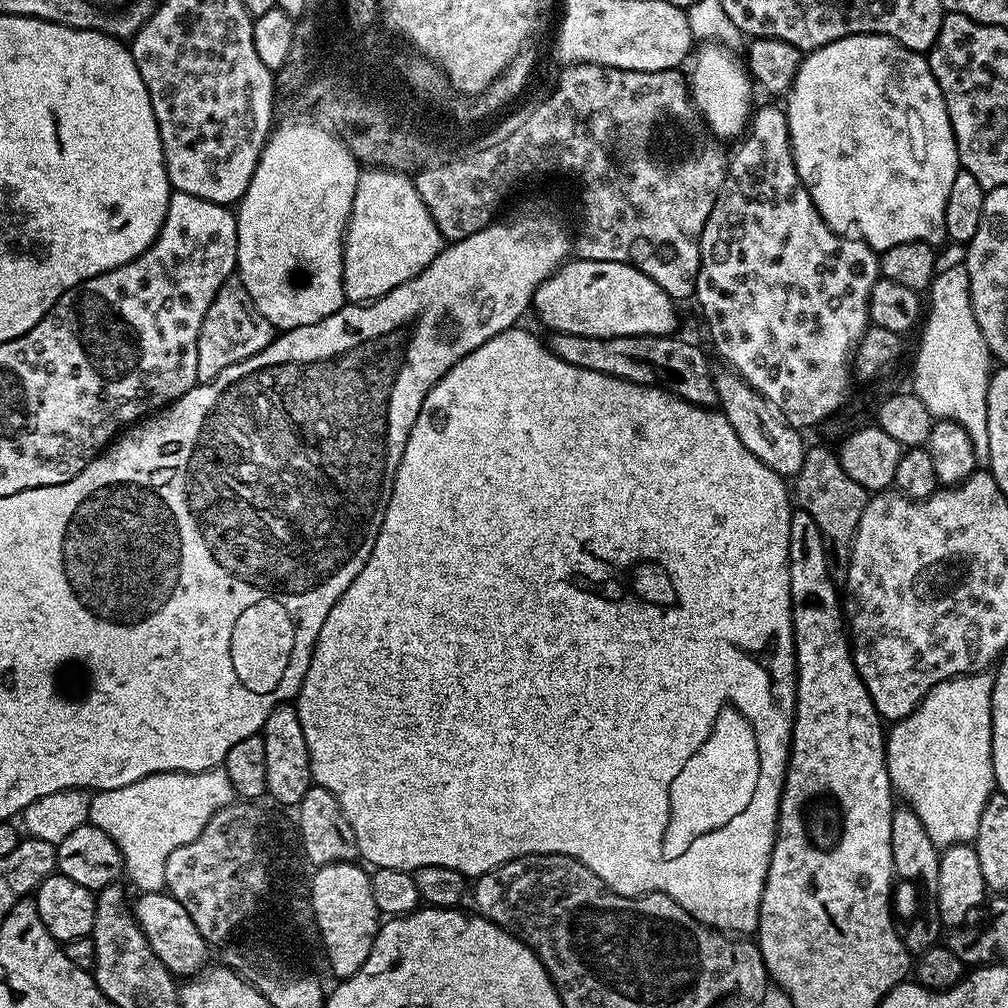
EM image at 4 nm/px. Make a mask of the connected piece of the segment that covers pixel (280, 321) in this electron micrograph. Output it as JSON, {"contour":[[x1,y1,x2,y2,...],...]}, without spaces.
{"contour":[[320,122,313,124,288,124,288,128,282,128,278,124,273,127,268,143,260,152,260,161,250,178,250,186,246,194,238,202,236,218,236,267,241,282,246,286,254,306,272,323,273,329,287,330,298,326,310,326,330,314,334,314,339,308,345,307,344,294,344,233,348,231,348,220,352,216,352,203,356,193,356,183,360,177,362,168,352,156,345,141,334,133,327,132]]}

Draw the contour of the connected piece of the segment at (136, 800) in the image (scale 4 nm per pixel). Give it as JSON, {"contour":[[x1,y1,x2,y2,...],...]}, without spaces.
{"contour":[[212,768,209,771,202,772,160,772,157,775,150,775,146,778,139,779,138,782,130,783,129,786,119,787,118,790,106,790,96,792,92,796,90,804,90,814,88,815,88,821,90,824,94,825,96,828,102,830,106,835,111,837,115,844,119,847,120,852,123,854,123,860,125,864,125,873,129,875,137,887,136,890,140,892,160,892,165,889,165,864,166,859,170,858,170,854,174,850,178,849,179,846,184,846,187,842,192,842,194,838,202,832,206,823,213,817,218,810,224,808,226,805,233,803,235,801,236,795,233,787,230,785,229,775,226,774,224,768]]}

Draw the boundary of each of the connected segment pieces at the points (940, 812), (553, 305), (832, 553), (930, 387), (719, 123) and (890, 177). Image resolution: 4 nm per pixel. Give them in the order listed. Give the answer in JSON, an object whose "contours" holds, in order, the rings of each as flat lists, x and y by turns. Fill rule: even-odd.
{"contours":[[[991,671,955,676,934,686,920,699,920,704,906,718,895,721,887,729,884,757,888,763,888,777,895,795,922,818,926,834,941,849,954,844,975,841,982,806,992,797,996,779,992,765,992,691,994,676]],[[569,259,560,265,551,276,546,277,532,296,531,307,536,316,552,328,553,333,582,334,586,338,614,338,615,336,670,336,676,328,677,305,668,297,666,290,658,286,646,274,632,264,606,262,605,260]],[[828,446,807,449,801,469,794,477,794,500,799,511,810,514,814,522,818,522,818,530,822,534,828,550,828,574,833,584,842,586,848,577,848,563,852,553,854,534,858,530,858,522,862,518,862,510,866,510,867,488,863,488,846,470,842,470,840,457]],[[963,263,952,264,949,268,941,267,937,271,931,288,926,292,926,315,919,332,920,353,912,364,911,391,936,420,953,420,955,424,960,424,962,430,970,434,977,461,987,461,990,454,990,426,986,422,986,398,988,382,994,371,994,357,988,351,986,338,982,338,982,330,974,318,970,298,970,274]],[[712,42,703,46,705,48,695,49,694,59,691,61,693,64,692,76,690,72,690,91,694,107,702,117,707,131,721,141,728,142,731,136,739,137,745,131,754,108,754,81,749,76,745,61,741,57,739,60,729,49]],[[858,34,838,38,826,46,813,48,801,59,798,70,788,86,787,100,788,104,785,103,783,109,788,115,788,137,792,147,794,166,818,214,828,223,830,230,834,230,839,236,849,236,851,240,866,242,871,248,876,249,877,253,890,250,890,246,898,246,902,242,926,242,933,246,940,246,940,243,948,240,946,198,950,198,950,186,962,169,946,102,942,98,942,90,938,90,938,82,930,70,927,55,910,50,889,36]]]}

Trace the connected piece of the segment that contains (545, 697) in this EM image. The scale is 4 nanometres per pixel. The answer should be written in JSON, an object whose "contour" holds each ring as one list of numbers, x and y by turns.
{"contour":[[524,326,507,328,459,360,432,387,422,402,422,410,410,430,402,462,396,471,396,481,374,542,374,550,370,550,370,558,366,558,366,566,362,566,358,578,346,586,342,598,338,598,330,614,326,614,326,622,322,622,322,630,312,651,310,666,294,700,302,734,306,738,313,781,338,798,338,806,342,806,342,814,346,814,346,822,350,822,354,830,360,856,368,859,367,863,373,869,400,868,403,872,413,873,422,866,450,866,450,870,458,870,466,878,485,876,503,864,519,860,521,856,569,856,598,874,605,886,618,894,644,896,648,892,661,892,674,898,682,910,710,928,725,934,755,933,760,926,760,899,776,841,780,792,784,789,784,776,788,772,788,755,782,748,780,752,780,746,783,738,785,741,785,738,791,737,791,721,796,716,796,643,792,633,788,569,794,504,790,499,789,485,787,488,784,484,787,484,785,477,746,450,721,411,699,408,650,384,635,384,598,374,594,370,582,370,582,366,570,366,570,362,562,362,562,358,555,356,545,341,543,344]]}

